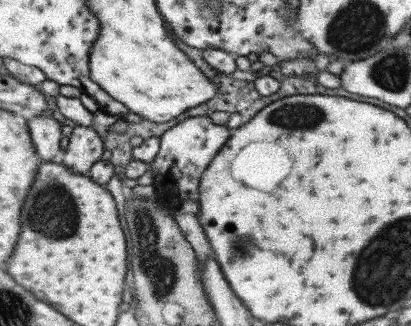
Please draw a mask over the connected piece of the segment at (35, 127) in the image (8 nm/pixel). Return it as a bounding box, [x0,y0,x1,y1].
[28,115,62,162]

